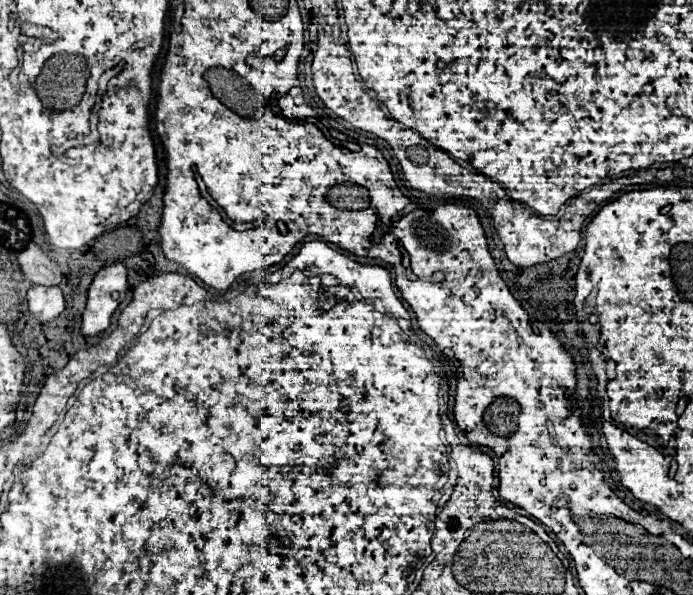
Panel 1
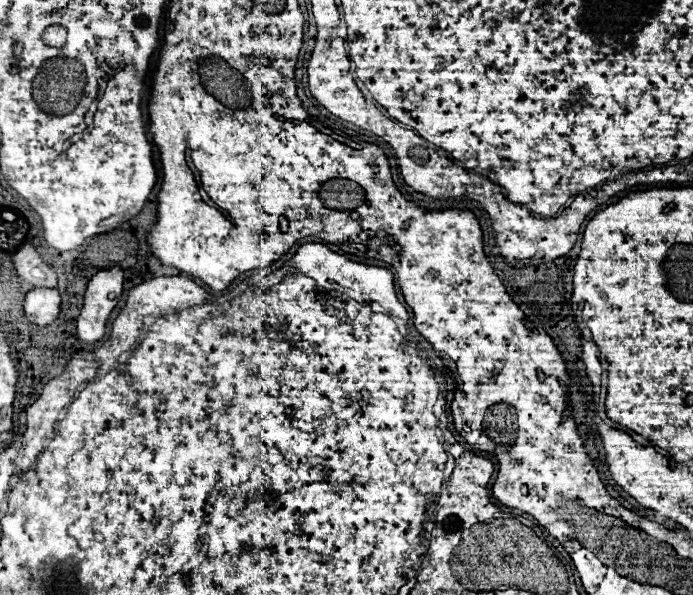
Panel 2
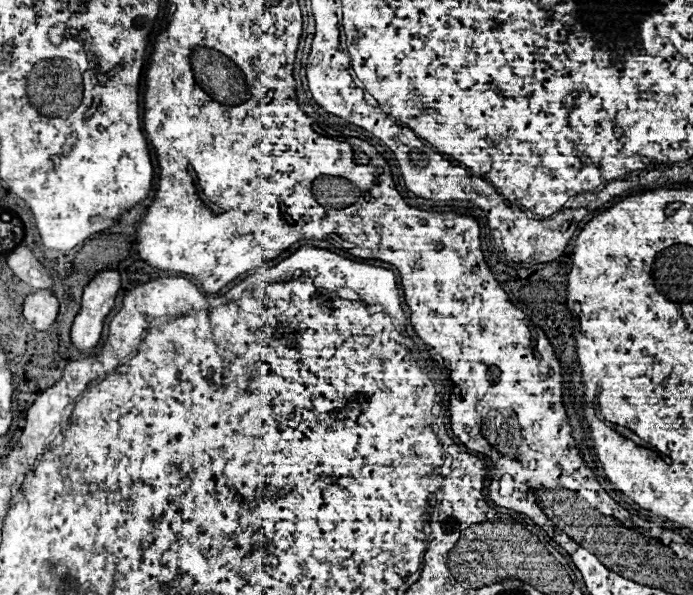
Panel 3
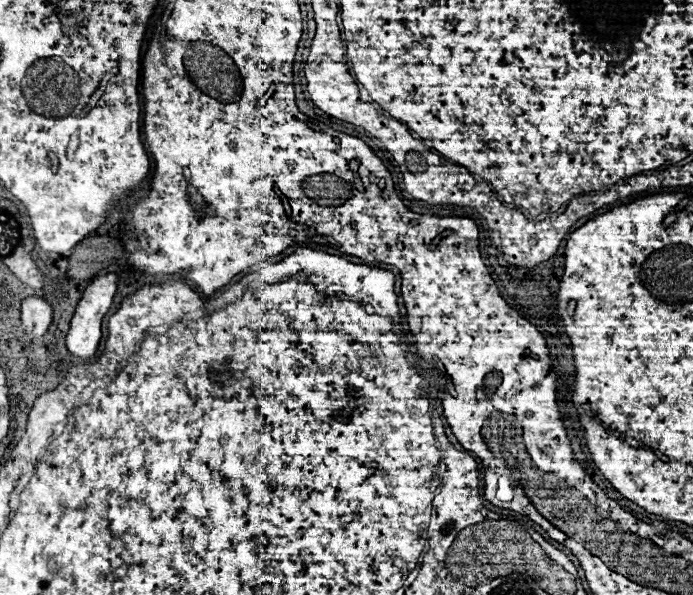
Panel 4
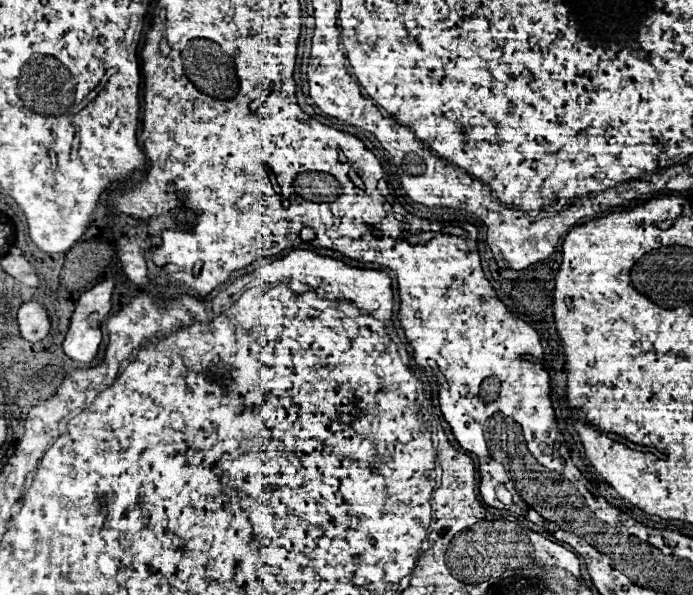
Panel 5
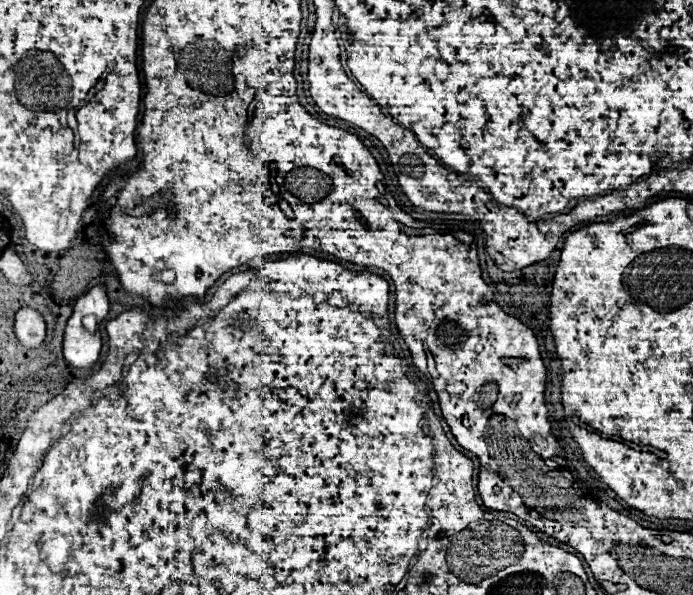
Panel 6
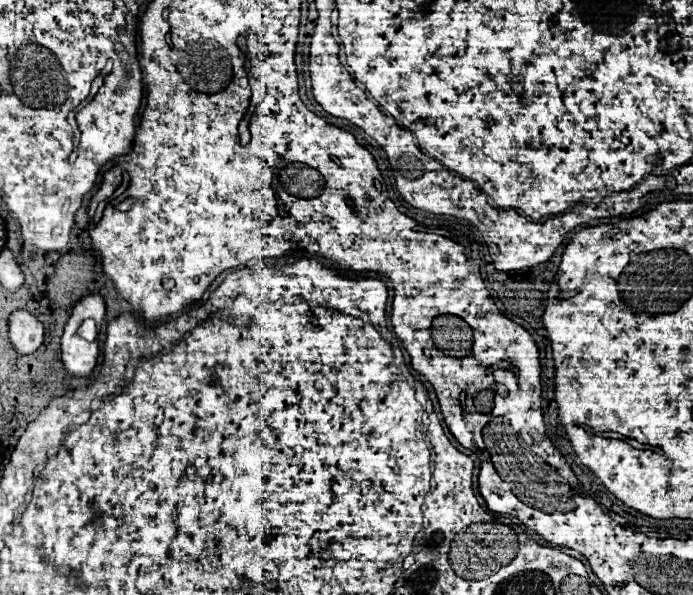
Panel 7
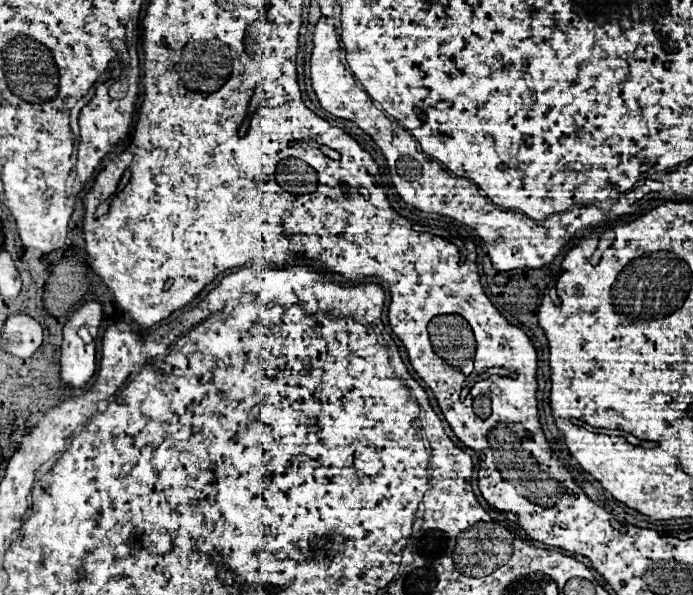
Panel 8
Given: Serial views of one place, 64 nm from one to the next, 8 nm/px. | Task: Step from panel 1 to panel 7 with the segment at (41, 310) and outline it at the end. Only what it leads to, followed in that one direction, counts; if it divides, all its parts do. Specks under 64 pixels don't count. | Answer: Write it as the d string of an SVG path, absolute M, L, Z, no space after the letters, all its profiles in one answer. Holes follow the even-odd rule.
M16 310L8 318L8 340L20 354L32 354L44 342L42 322L26 310Z

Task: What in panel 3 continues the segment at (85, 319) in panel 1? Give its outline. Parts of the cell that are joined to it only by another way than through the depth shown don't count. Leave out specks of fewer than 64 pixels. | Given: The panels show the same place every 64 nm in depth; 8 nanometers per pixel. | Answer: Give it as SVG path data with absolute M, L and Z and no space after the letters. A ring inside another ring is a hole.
M102 272L84 288L82 304L70 330L70 340L76 350L90 354L94 346L100 342L104 318L114 306L118 288L120 288L118 272Z

